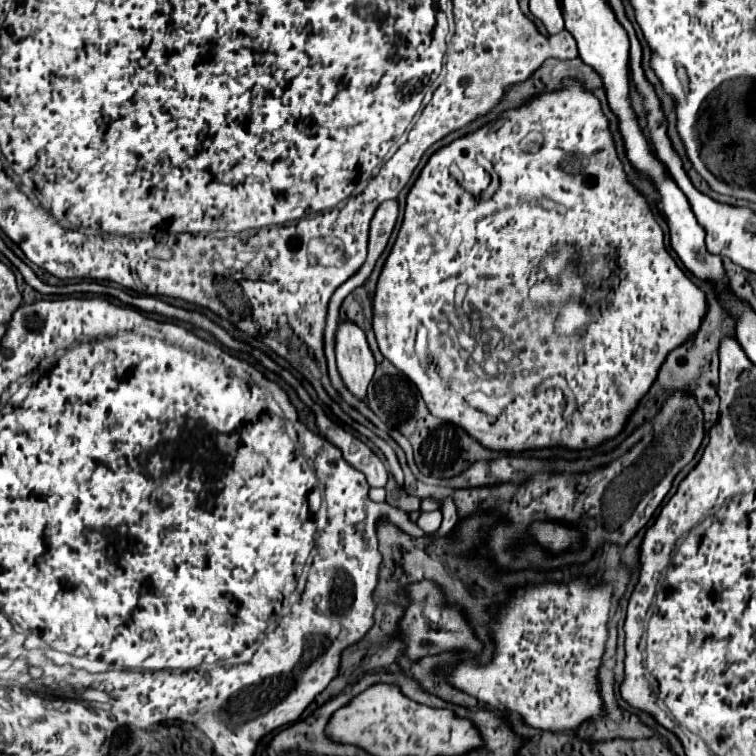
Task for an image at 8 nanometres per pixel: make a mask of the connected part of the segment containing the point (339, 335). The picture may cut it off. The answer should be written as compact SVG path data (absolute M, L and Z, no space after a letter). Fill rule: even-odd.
M349 320L339 322L335 332L335 358L339 376L343 378L347 390L359 400L365 400L367 387L375 372L375 358L369 350L365 332L357 324Z

